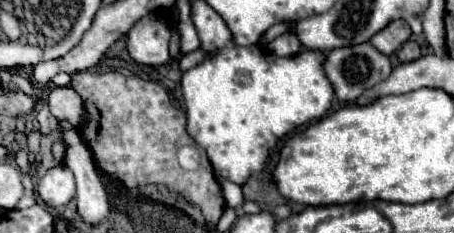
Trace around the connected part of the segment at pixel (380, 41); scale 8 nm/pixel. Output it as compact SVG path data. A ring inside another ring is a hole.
M397 19L395 23L391 23L391 27L385 27L383 31L379 31L379 35L371 37L371 45L381 51L383 55L391 57L395 51L401 49L401 45L411 37L411 29L407 27L407 23L403 23L401 19Z

